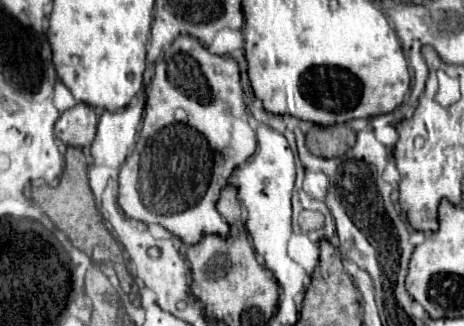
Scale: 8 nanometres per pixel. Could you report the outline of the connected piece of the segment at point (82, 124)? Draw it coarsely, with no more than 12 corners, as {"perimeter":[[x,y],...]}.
{"perimeter":[[94,108],[62,112],[54,132],[66,146],[86,148],[96,136]]}

